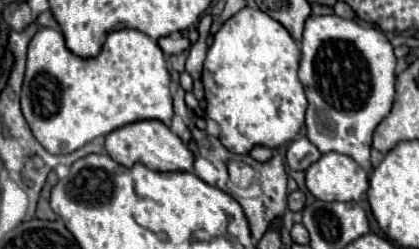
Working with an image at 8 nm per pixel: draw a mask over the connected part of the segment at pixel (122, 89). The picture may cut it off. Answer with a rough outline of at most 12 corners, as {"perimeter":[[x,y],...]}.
{"perimeter":[[42,28],[22,114],[50,154],[138,120],[170,126],[164,52],[138,30],[96,58]]}

